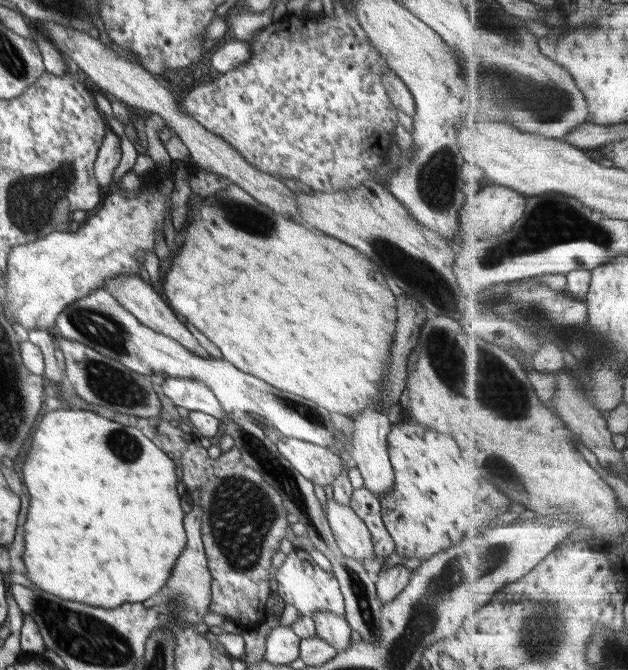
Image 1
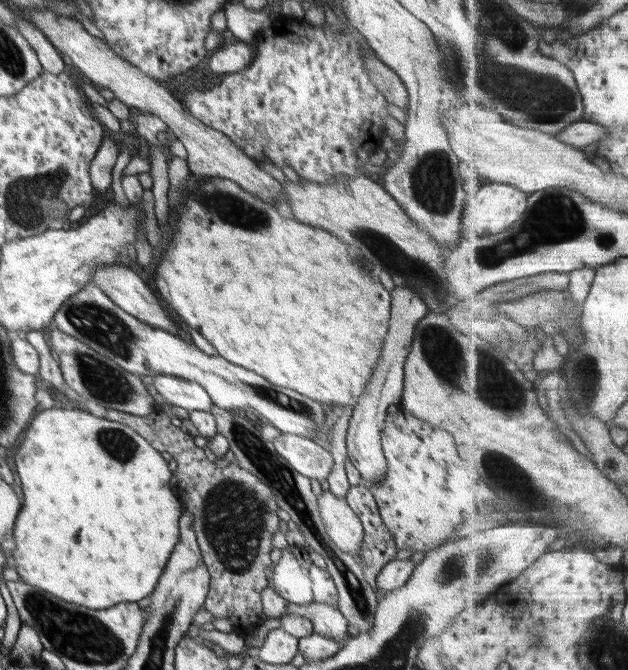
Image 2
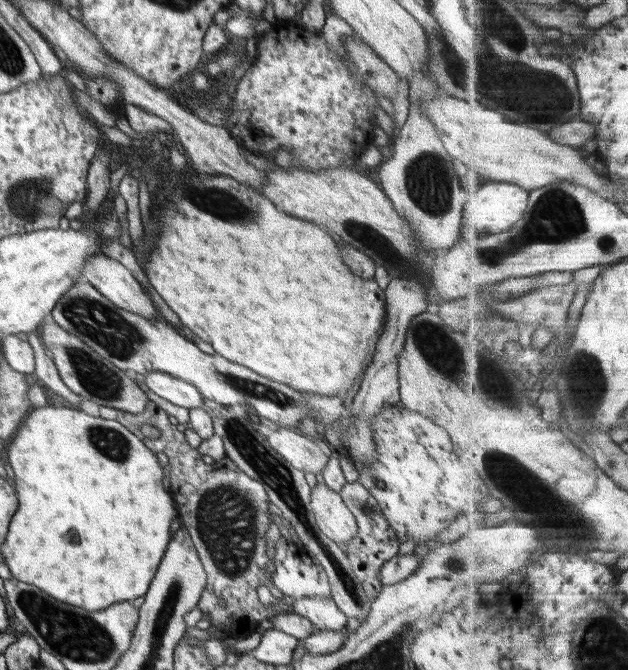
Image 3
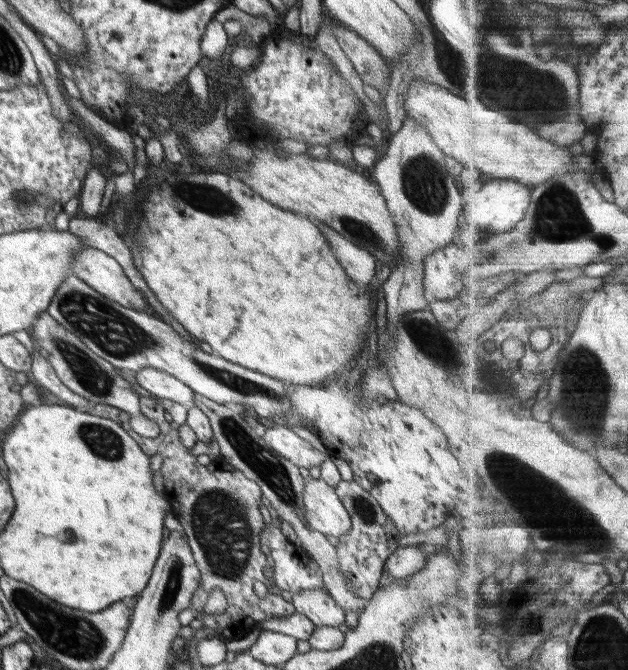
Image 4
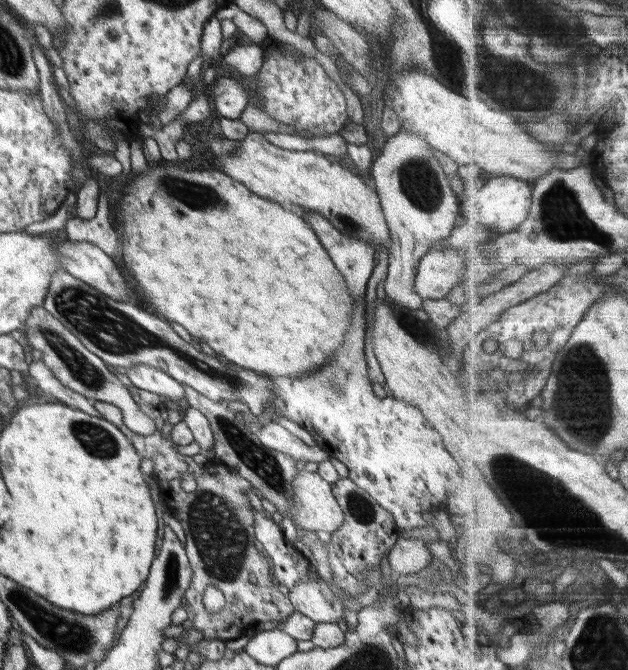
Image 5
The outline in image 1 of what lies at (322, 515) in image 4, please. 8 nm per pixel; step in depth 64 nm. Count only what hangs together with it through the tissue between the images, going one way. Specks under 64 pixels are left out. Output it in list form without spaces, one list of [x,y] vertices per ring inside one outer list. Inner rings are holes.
[[[330,498],[326,501],[326,518],[342,554],[358,562],[376,560],[372,534],[350,505]]]

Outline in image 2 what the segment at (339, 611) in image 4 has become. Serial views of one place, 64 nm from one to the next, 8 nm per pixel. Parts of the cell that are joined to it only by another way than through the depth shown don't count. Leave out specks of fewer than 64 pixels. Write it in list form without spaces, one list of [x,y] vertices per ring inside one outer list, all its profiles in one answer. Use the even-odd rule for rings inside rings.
[[[312,602],[299,606],[298,604],[287,603],[287,609],[288,612],[294,612],[294,615],[300,615],[311,620],[313,632],[338,639],[342,645],[350,638],[348,620],[337,608],[330,604]]]

